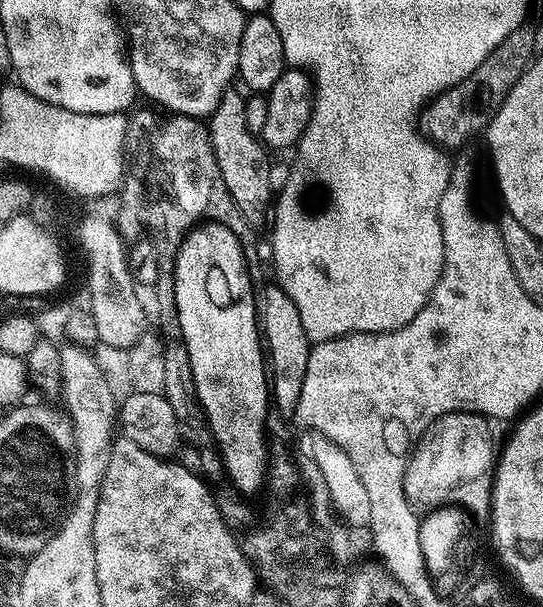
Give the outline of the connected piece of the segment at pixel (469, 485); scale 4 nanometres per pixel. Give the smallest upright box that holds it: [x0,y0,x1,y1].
[411,408,516,532]

